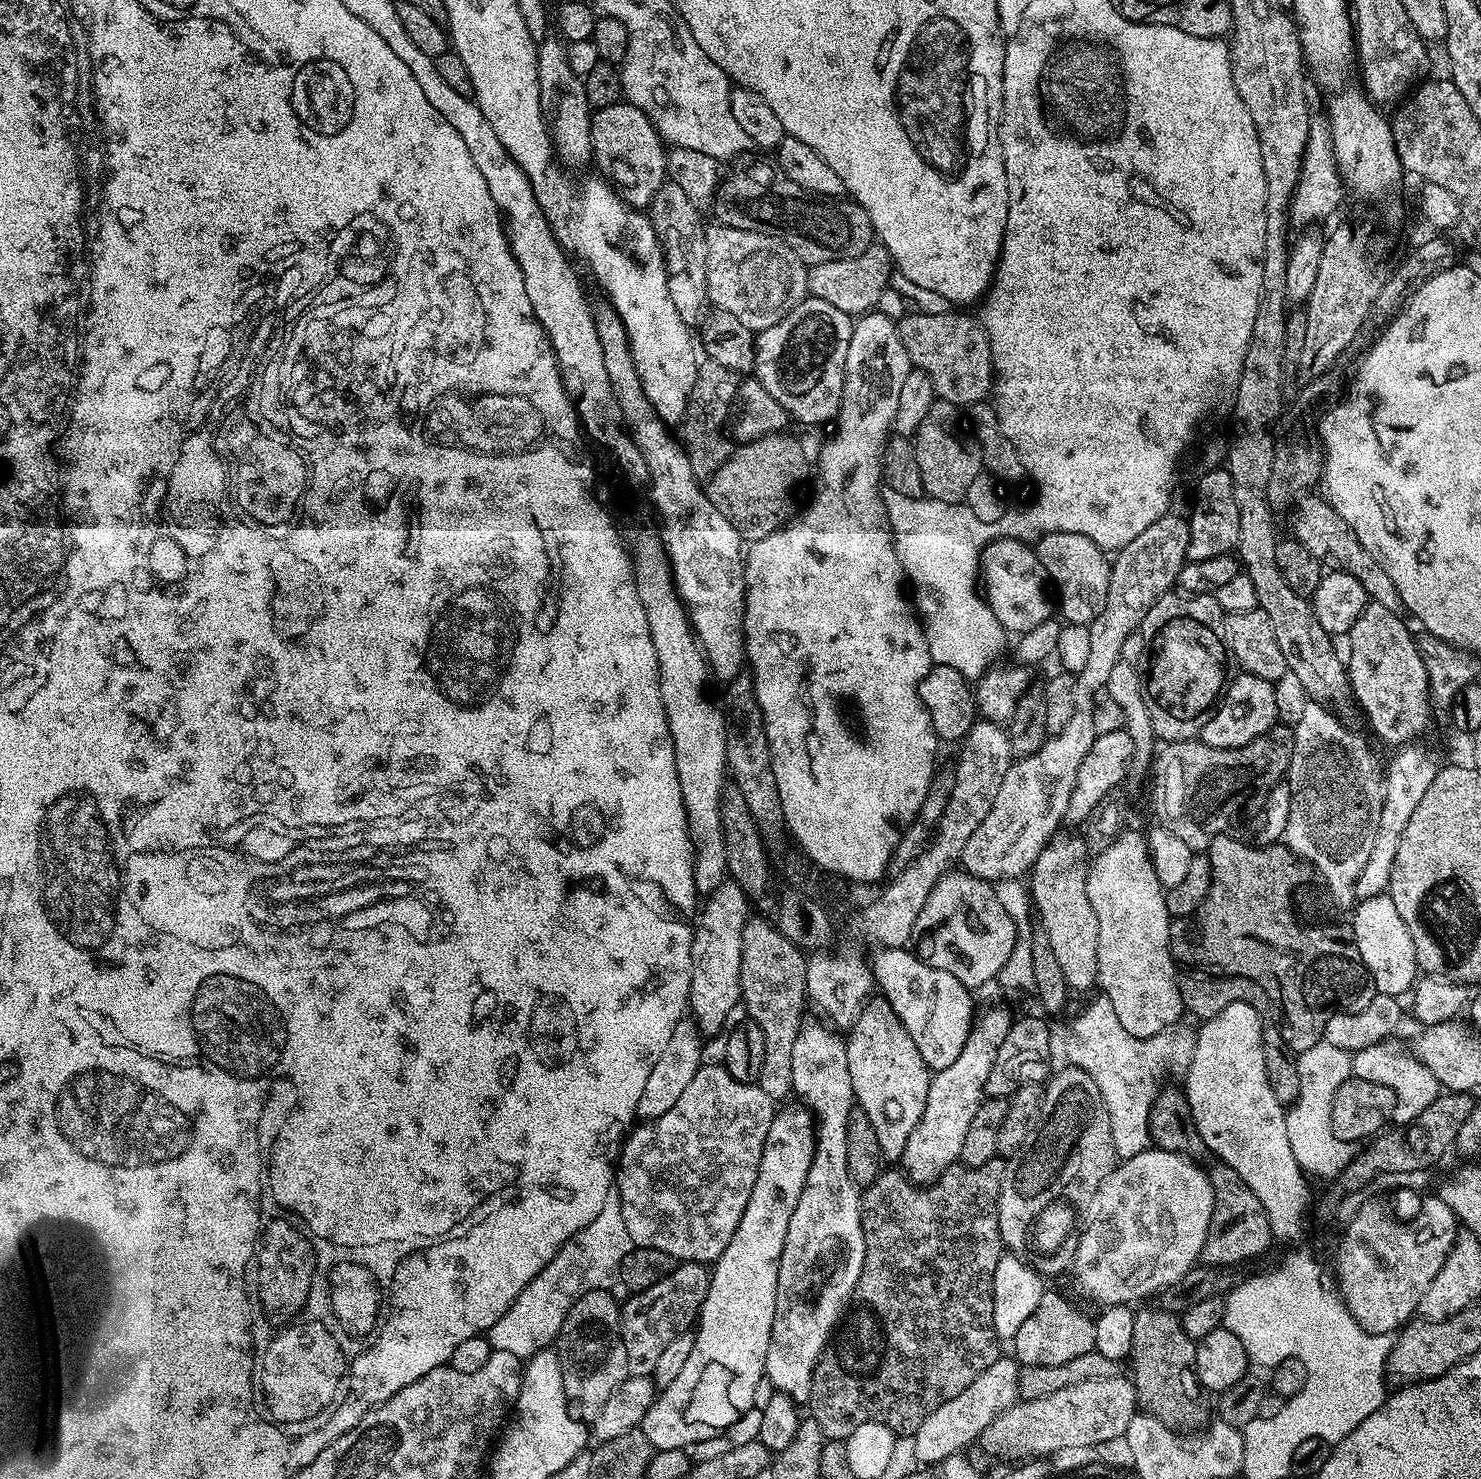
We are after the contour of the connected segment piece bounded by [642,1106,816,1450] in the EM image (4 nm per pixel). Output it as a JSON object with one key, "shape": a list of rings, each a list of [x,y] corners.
{"shape":[[[799,1107],[784,1108],[781,1112],[779,1109],[770,1122],[770,1134],[766,1134],[758,1178],[754,1182],[754,1190],[750,1190],[750,1202],[746,1202],[742,1222],[738,1222],[738,1230],[734,1230],[734,1238],[730,1238],[730,1246],[726,1246],[726,1250],[722,1250],[720,1257],[711,1265],[706,1298],[694,1325],[696,1341],[693,1350],[679,1371],[678,1378],[657,1395],[644,1419],[642,1427],[653,1449],[695,1446],[707,1436],[723,1432],[753,1407],[754,1390],[758,1382],[765,1379],[764,1363],[766,1350],[770,1346],[770,1330],[774,1326],[782,1246],[786,1246],[786,1230],[790,1230],[794,1206],[798,1206],[802,1186],[806,1186],[806,1174],[810,1174],[810,1162],[814,1158],[816,1145],[814,1117],[807,1107]]]}

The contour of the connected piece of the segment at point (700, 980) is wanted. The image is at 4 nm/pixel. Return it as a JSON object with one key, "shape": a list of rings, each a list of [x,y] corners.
{"shape":[[[734,882],[719,884],[713,892],[707,893],[705,900],[708,901],[705,904],[703,901],[692,933],[692,977],[688,1007],[691,1019],[696,1021],[696,1027],[700,1029],[701,1037],[708,1038],[725,1031],[729,1023],[728,1015],[741,1003],[740,939],[744,923],[750,915],[750,900]]]}

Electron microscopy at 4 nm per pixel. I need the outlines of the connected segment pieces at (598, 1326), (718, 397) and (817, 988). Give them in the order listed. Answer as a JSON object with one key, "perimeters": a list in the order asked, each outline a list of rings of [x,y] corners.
{"perimeters":[[[[599,1288],[579,1296],[574,1302],[574,1306],[570,1306],[570,1310],[560,1327],[560,1335],[554,1341],[555,1347],[560,1353],[562,1386],[566,1390],[568,1410],[576,1419],[585,1422],[590,1422],[595,1418],[598,1410],[602,1410],[602,1406],[606,1406],[610,1394],[614,1394],[614,1390],[618,1390],[621,1382],[627,1380],[630,1375],[626,1362],[626,1346],[622,1342],[622,1334],[620,1333],[622,1304],[619,1299],[616,1301],[611,1296],[612,1294],[609,1289]]],[[[705,359],[697,367],[694,390],[690,390],[684,418],[678,424],[678,439],[690,458],[690,470],[694,470],[697,480],[701,482],[711,480],[722,462],[726,462],[734,451],[734,444],[728,441],[728,436],[724,433],[724,423],[728,420],[728,396],[724,391],[731,380],[734,380],[734,373],[729,368]]],[[[820,950],[807,957],[806,990],[808,995],[806,1000],[811,1007],[813,1004],[825,1016],[821,1017],[833,1029],[847,1030],[851,1028],[869,999],[873,991],[871,988],[874,988],[874,977],[867,959],[863,960],[860,956],[847,956],[844,952],[832,951]]]]}

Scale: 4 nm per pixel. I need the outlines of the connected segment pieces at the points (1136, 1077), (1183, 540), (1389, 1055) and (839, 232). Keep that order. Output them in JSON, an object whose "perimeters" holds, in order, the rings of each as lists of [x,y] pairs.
{"perimeters":[[[[1096,994],[1068,1028],[1068,1041],[1064,1044],[1067,1063],[1086,1070],[1086,1074],[1094,1078],[1094,1086],[1098,1086],[1102,1102],[1110,1114],[1110,1134],[1114,1134],[1114,1150],[1120,1160],[1134,1158],[1134,1154],[1149,1147],[1152,1138],[1150,1110],[1157,1092],[1161,1091],[1160,1079],[1164,1072],[1187,1073],[1196,1038],[1193,1029],[1180,1027],[1166,1028],[1140,1040],[1122,1030],[1122,1022],[1118,1022],[1110,998]]],[[[1169,514],[1146,526],[1146,530],[1142,530],[1134,542],[1115,553],[1111,561],[1106,606],[1102,614],[1087,625],[1090,651],[1086,666],[1075,675],[1074,714],[1070,722],[1066,722],[1060,732],[1049,735],[1034,754],[1013,759],[1006,770],[1006,778],[1002,778],[1002,787],[994,798],[994,806],[990,806],[990,814],[982,818],[982,824],[978,830],[974,830],[974,834],[970,834],[970,842],[966,842],[962,850],[958,864],[963,871],[989,882],[1023,877],[1048,841],[1057,835],[1059,828],[1056,827],[1068,813],[1078,766],[1082,764],[1082,758],[1090,746],[1094,746],[1098,735],[1094,730],[1096,694],[1104,691],[1106,678],[1110,678],[1114,666],[1121,660],[1122,642],[1139,629],[1157,598],[1176,584],[1180,567],[1188,560],[1189,542],[1187,519],[1183,515]]],[[[1390,1038],[1383,1044],[1366,1046],[1362,1050],[1351,1053],[1350,1072],[1357,1080],[1369,1080],[1378,1082],[1378,1086],[1390,1086],[1396,1099],[1392,1120],[1396,1124],[1405,1124],[1418,1118],[1418,1114],[1422,1114],[1422,1110],[1426,1110],[1426,1106],[1430,1106],[1430,1102],[1434,1102],[1434,1098],[1440,1096],[1442,1089],[1440,1083],[1434,1078],[1434,1074],[1430,1074],[1430,1070],[1422,1066],[1420,1059],[1412,1055],[1405,1045],[1403,1048],[1394,1041],[1395,1039]]],[[[747,160],[740,162],[745,164],[738,165],[729,176],[727,173],[716,190],[714,213],[719,223],[738,230],[770,234],[786,242],[786,246],[809,266],[838,258],[854,258],[873,247],[870,214],[855,200],[844,198],[837,203],[832,198],[813,196],[802,190],[798,182],[790,182],[775,163]]]]}

